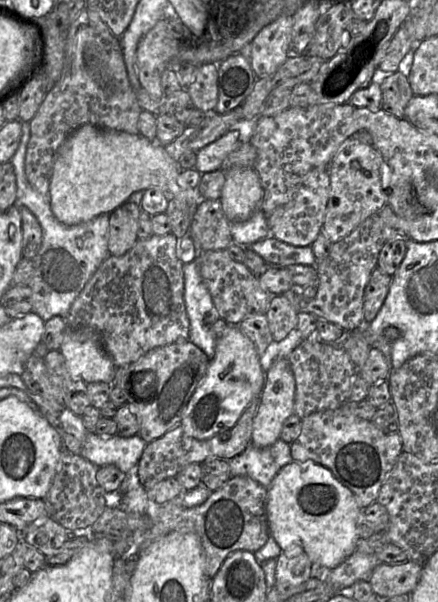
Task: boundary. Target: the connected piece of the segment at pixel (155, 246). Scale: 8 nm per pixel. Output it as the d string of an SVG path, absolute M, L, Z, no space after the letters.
M171 233L166 236L153 235L147 240L137 240L135 245L123 256L109 255L102 264L95 271L93 276L86 283L85 287L74 300L69 313L66 317L68 327L72 329L90 329L100 339L105 352L113 361L116 367L133 363L140 359L151 349L156 347L165 346L178 341L185 341L189 339L190 321L186 312L184 302L184 276L183 276L183 263L177 255L178 239Z

